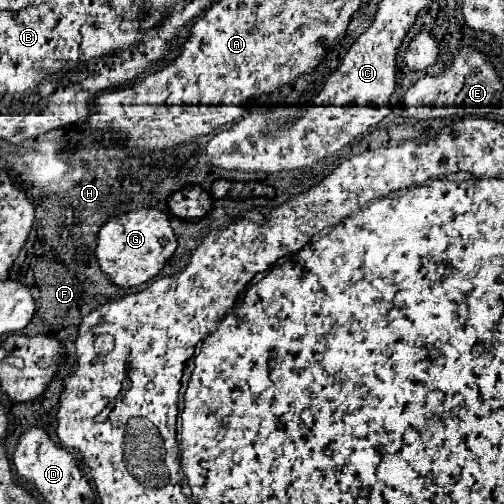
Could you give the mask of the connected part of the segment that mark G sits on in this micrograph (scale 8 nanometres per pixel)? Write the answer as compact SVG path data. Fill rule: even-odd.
M150 208L108 220L100 228L96 256L102 272L106 272L110 282L126 290L152 280L170 262L174 250L176 250L176 238L170 228L166 212Z

